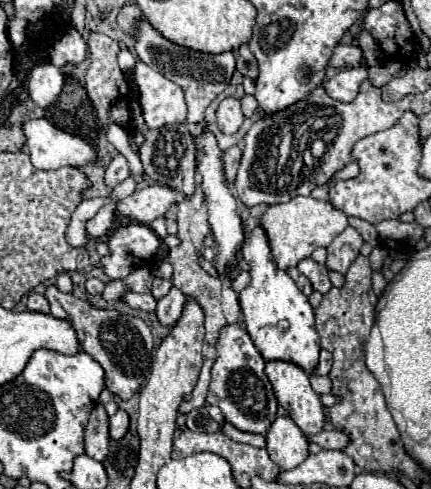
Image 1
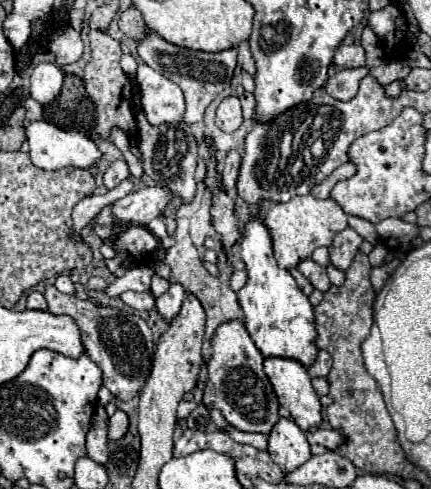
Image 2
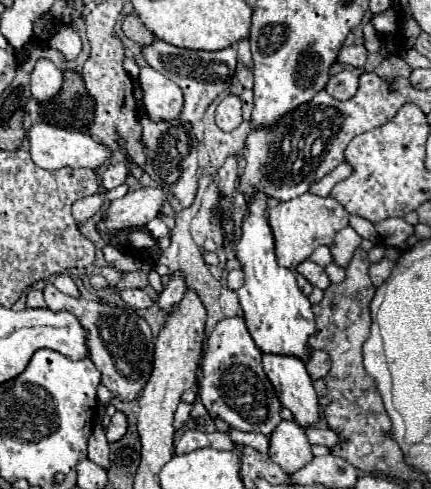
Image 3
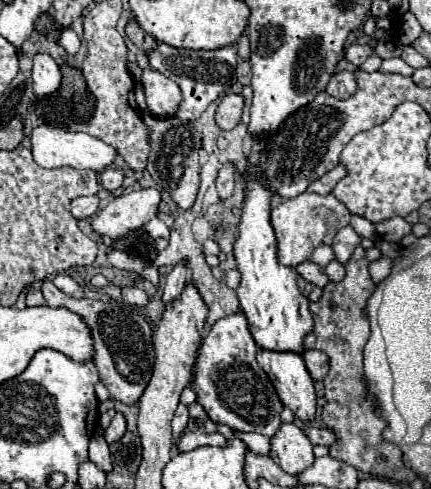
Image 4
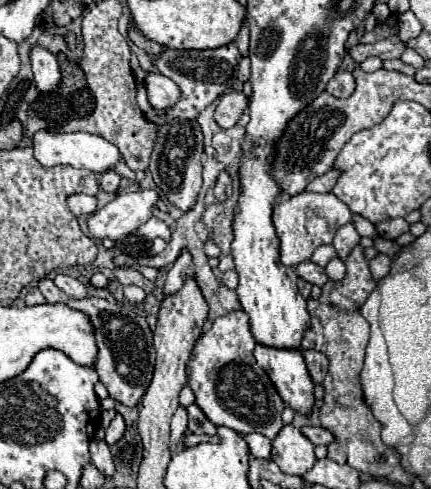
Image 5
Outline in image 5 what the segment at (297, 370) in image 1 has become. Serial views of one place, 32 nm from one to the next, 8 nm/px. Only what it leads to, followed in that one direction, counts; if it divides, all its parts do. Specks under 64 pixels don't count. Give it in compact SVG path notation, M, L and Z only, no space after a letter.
M258 344L254 348L254 356L274 382L282 400L296 412L310 412L314 406L314 382L306 370L302 352L294 348L272 348Z

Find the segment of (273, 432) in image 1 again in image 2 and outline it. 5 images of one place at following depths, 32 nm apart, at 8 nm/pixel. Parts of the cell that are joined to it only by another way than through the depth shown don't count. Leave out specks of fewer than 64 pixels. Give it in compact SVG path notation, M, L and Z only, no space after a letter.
M282 418L268 434L268 454L284 470L294 472L310 460L310 444L294 420Z

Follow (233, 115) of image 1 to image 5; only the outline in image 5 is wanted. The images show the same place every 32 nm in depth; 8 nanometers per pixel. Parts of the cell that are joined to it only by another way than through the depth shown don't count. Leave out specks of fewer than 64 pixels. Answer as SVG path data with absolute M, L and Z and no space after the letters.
M228 92L220 98L216 112L214 112L214 120L218 122L220 128L228 130L238 122L246 106L248 106L248 98L244 92Z

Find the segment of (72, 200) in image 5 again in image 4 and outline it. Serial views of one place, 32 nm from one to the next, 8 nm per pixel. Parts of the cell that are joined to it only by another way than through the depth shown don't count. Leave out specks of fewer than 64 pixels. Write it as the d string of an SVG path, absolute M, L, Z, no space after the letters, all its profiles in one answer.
M78 196L70 202L70 208L76 218L90 218L98 212L98 196Z

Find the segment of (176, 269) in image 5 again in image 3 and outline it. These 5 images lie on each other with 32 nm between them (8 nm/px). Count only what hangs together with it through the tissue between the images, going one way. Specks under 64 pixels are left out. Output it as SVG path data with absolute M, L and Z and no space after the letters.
M174 272L170 274L168 284L164 286L158 302L164 308L164 312L172 312L176 308L176 304L182 300L186 292L186 284L184 284L184 272Z

